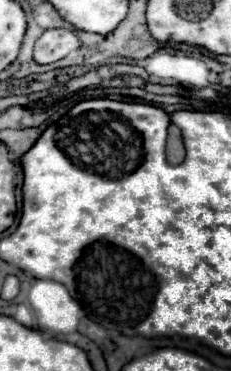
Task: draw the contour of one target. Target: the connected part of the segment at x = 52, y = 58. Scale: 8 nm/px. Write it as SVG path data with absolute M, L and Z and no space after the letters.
M53 28L45 30L43 36L35 42L35 62L51 64L65 58L69 52L77 50L81 40L73 30L67 28Z

